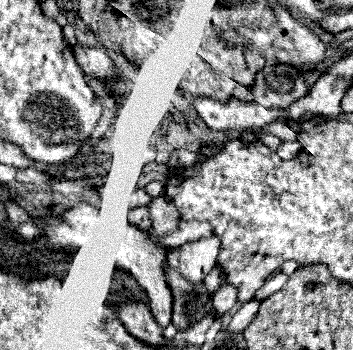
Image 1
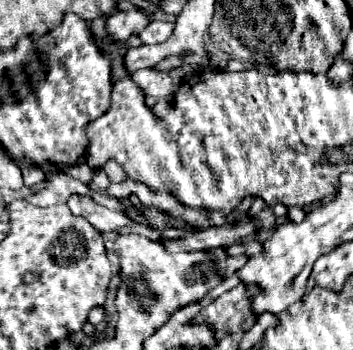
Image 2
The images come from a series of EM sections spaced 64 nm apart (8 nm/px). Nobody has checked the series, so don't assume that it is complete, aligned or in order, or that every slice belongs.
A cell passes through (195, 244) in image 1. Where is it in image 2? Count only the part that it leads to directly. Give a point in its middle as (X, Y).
(156, 81)

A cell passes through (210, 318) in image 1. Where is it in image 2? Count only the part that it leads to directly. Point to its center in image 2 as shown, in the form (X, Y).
(155, 32)

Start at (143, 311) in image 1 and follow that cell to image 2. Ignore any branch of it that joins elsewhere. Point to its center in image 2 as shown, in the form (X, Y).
(120, 26)

